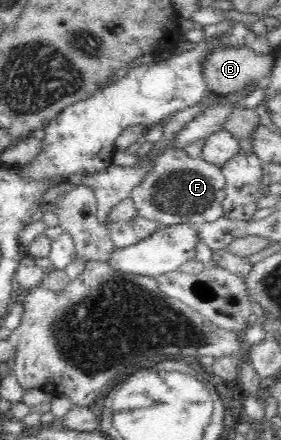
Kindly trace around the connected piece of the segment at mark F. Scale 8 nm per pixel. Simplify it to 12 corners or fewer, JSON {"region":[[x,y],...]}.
{"region":[[167,148],[132,192],[165,226],[224,217],[222,168]]}

